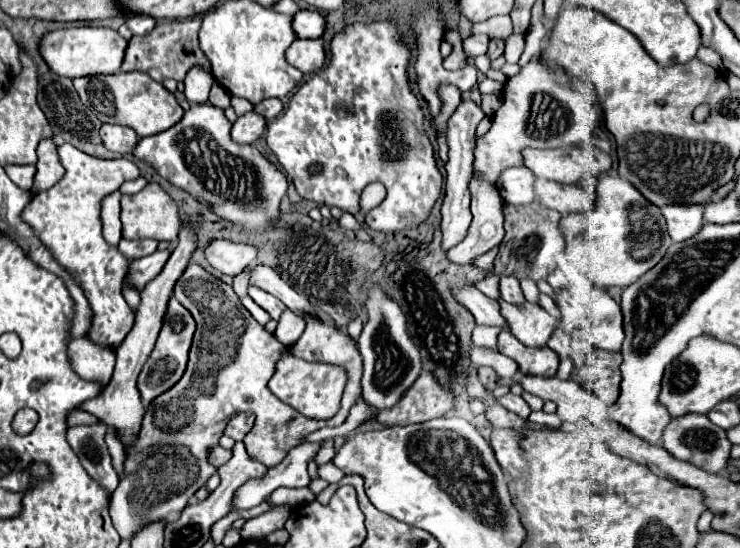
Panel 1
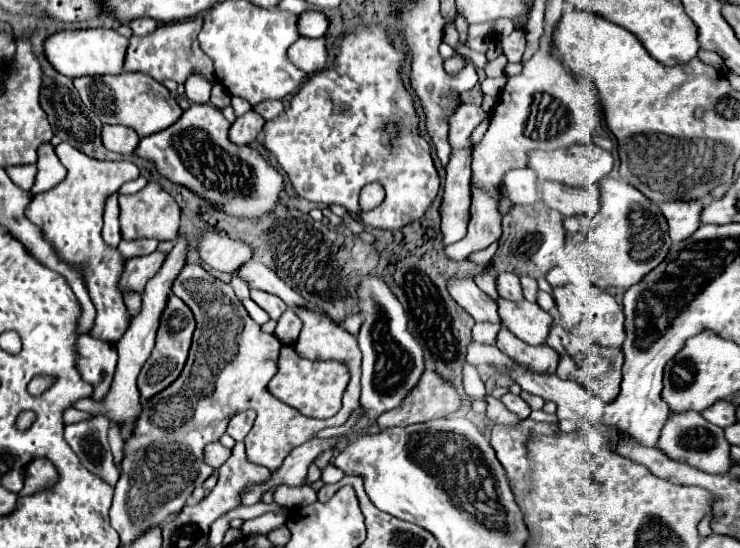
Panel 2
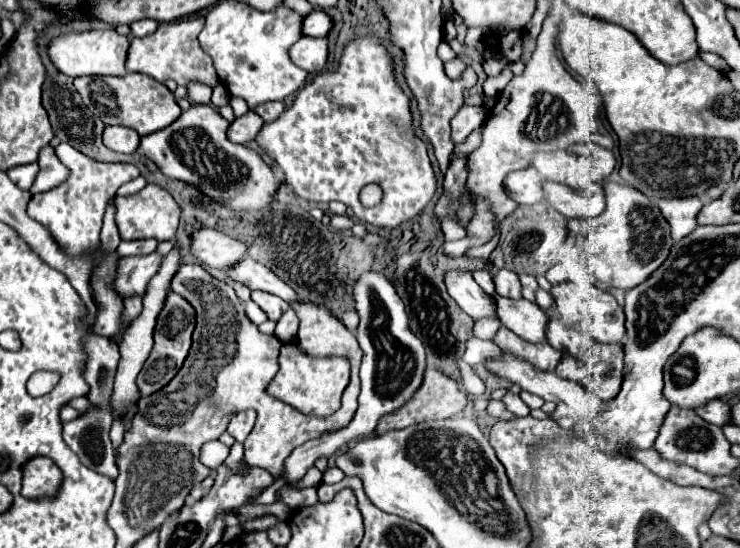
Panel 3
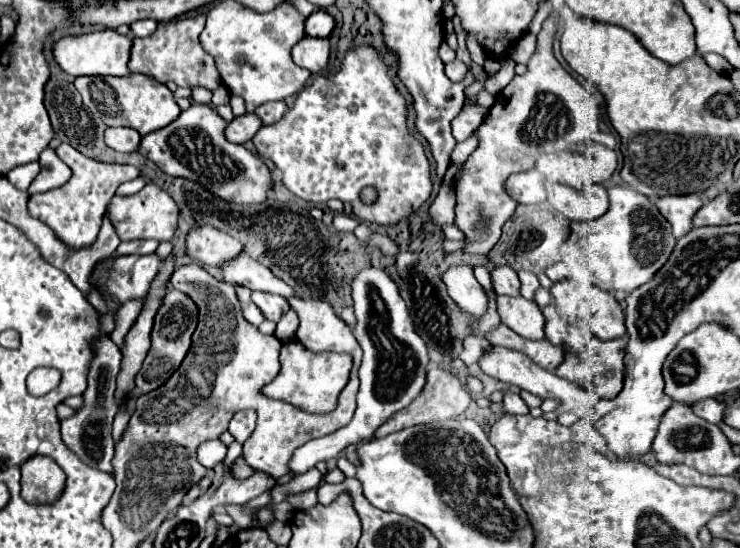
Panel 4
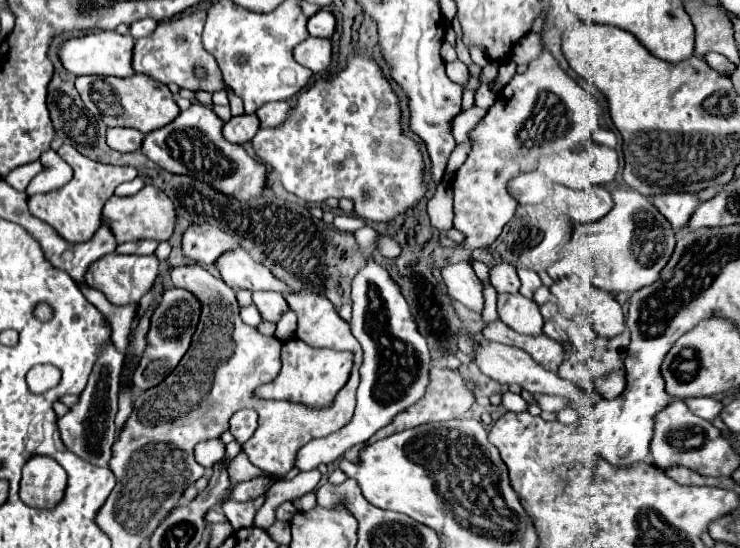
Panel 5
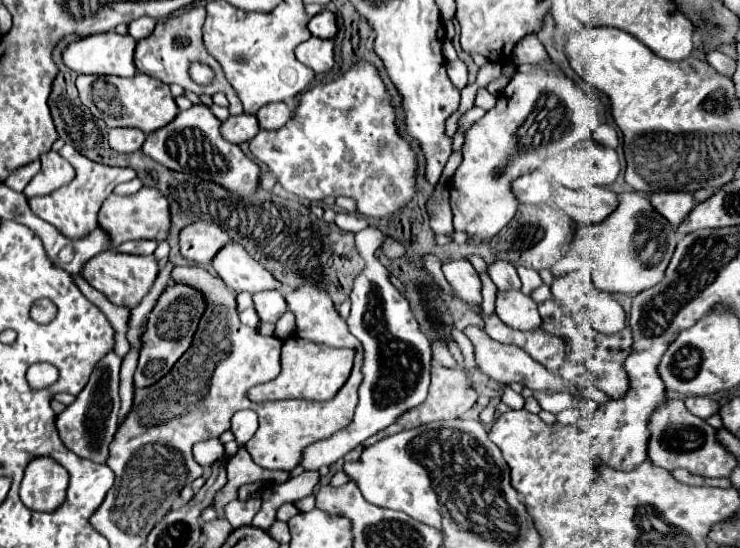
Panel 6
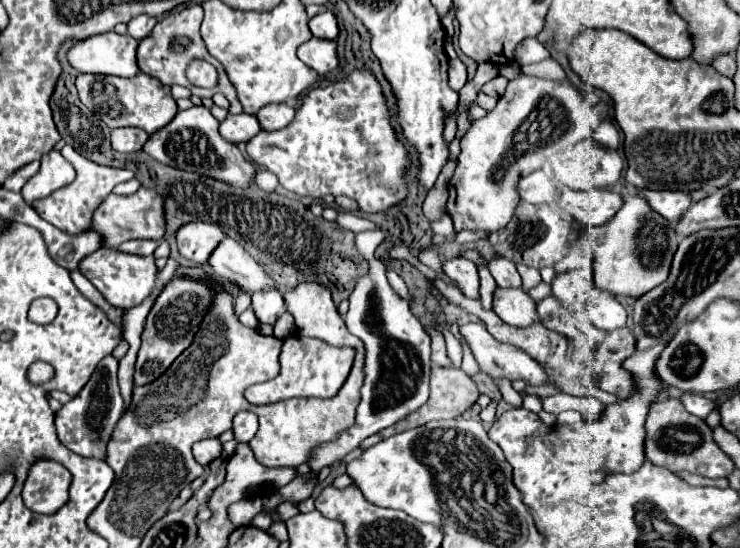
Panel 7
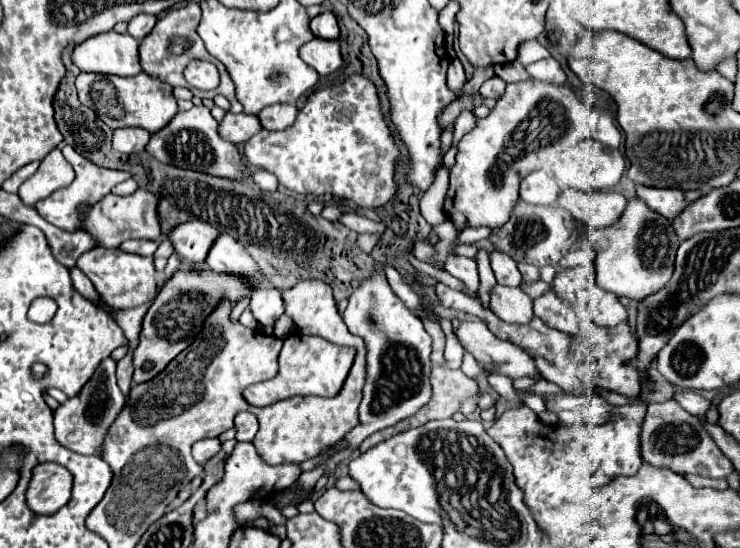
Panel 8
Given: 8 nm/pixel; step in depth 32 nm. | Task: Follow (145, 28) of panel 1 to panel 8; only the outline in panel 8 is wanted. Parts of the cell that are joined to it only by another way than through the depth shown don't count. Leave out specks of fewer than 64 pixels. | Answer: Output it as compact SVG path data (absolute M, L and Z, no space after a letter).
M138 14L128 22L128 34L142 40L156 24L156 16L152 14Z

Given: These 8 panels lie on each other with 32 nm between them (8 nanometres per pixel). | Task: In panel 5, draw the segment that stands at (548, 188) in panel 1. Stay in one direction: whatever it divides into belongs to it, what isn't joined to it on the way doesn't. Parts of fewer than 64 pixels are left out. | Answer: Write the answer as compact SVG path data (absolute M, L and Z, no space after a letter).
M552 186L552 204L568 218L582 224L602 220L612 210L612 194L604 186L596 186L596 192L570 190L566 186Z

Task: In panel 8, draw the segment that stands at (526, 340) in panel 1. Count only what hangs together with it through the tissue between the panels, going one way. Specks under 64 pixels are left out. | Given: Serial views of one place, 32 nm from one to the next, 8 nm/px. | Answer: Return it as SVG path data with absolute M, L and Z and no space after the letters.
M496 284L490 292L490 310L504 322L526 324L532 320L532 298L520 288Z

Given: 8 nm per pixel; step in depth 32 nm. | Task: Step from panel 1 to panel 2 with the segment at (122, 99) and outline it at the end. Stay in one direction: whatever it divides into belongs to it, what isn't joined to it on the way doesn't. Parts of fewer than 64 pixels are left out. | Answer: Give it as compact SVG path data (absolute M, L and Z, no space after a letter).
M124 72L120 76L84 76L76 78L74 86L82 102L92 112L96 112L96 116L100 116L104 124L128 126L136 130L140 138L172 126L182 116L182 108L178 106L176 98L168 92L168 88L142 72Z

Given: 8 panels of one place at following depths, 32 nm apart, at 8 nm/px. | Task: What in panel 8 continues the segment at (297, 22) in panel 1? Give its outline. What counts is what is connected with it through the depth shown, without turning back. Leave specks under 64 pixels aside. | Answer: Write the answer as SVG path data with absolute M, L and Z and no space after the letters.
M322 12L316 18L312 18L310 28L314 32L314 36L318 38L326 38L326 40L336 40L340 30L338 30L338 20L332 12Z

